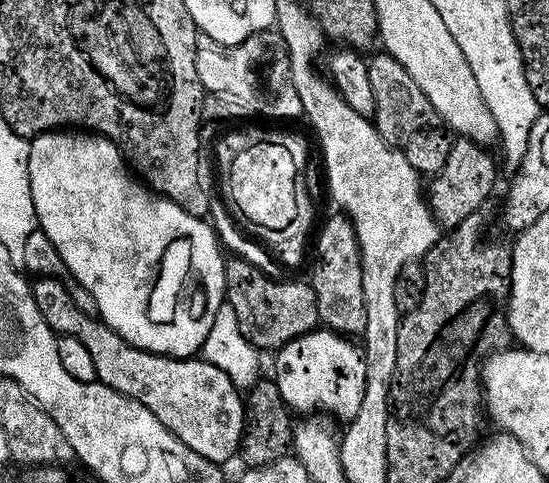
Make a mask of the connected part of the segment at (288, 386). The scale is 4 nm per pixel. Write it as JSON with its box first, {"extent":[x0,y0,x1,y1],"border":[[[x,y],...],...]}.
{"extent":[272,326,365,422],"border":[[[318,326],[313,332],[292,338],[273,358],[272,379],[290,410],[302,412],[298,414],[331,412],[342,422],[356,418],[364,399],[365,362],[363,349],[353,339]]]}

